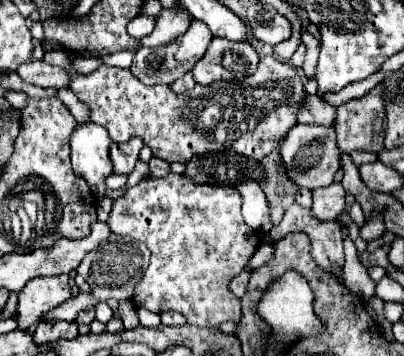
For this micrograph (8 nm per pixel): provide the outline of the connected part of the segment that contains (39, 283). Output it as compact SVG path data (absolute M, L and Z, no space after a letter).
M67 274L31 279L17 295L17 323L27 331L49 309L71 298L70 277Z

